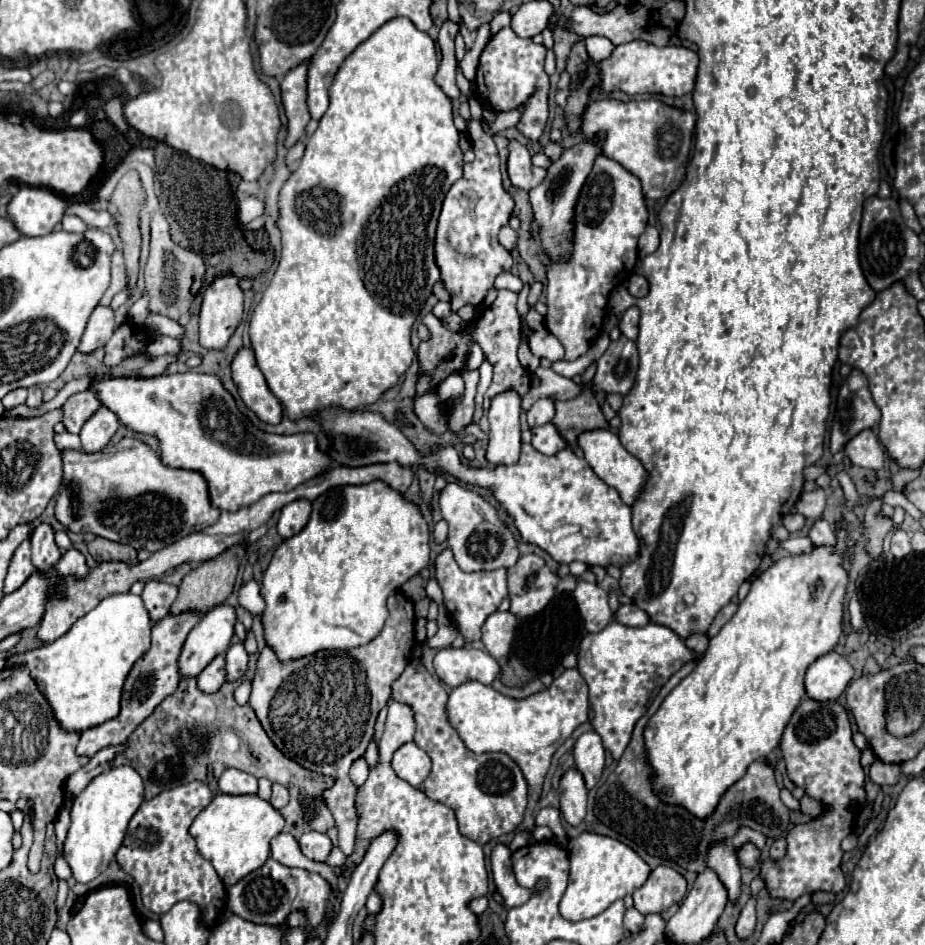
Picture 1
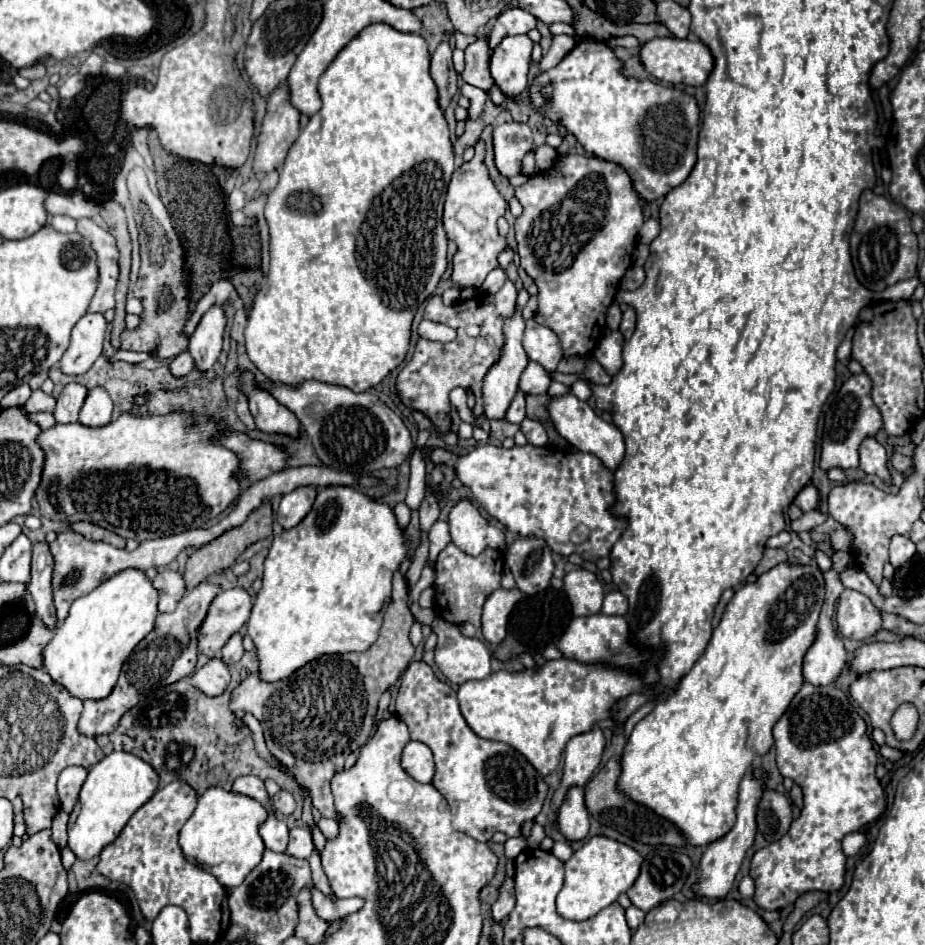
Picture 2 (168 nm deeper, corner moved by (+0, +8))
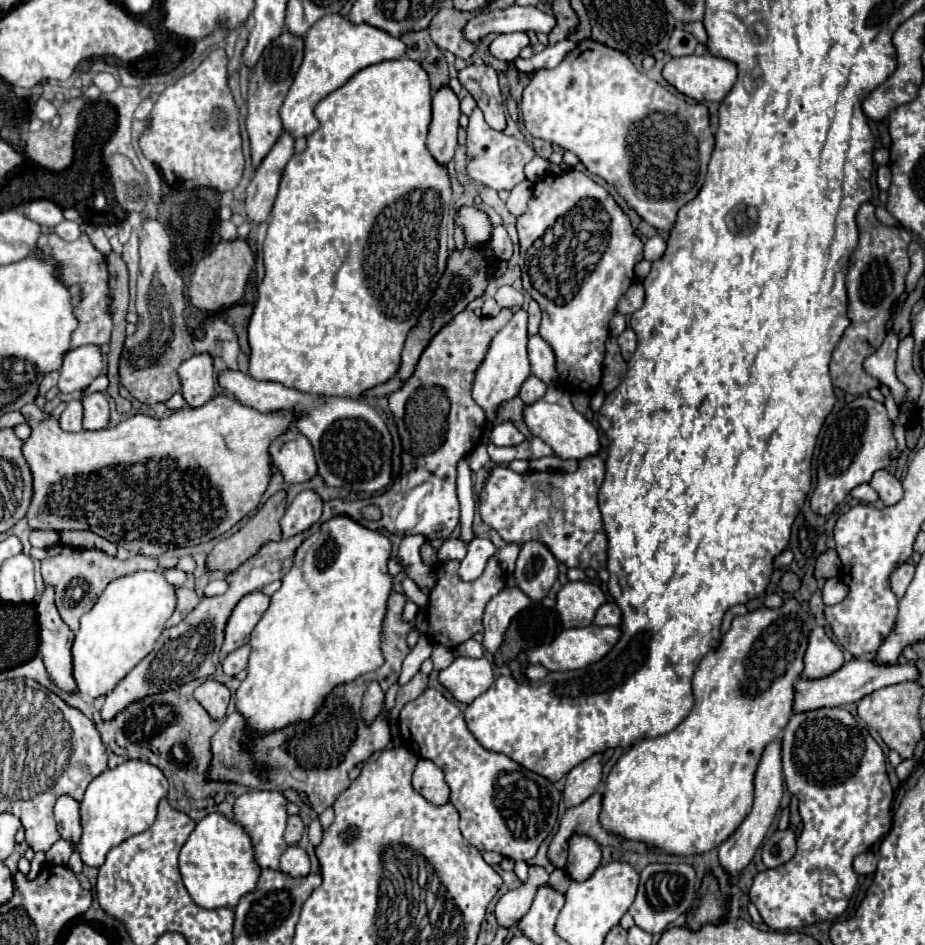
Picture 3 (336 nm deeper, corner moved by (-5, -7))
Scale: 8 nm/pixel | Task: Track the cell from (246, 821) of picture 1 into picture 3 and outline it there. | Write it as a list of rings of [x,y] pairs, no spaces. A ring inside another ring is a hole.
[[[210,813],[196,823],[188,841],[180,849],[178,867],[190,897],[198,907],[204,909],[216,907],[234,909],[238,905],[238,899],[256,887],[260,875],[260,867],[254,861],[250,837],[240,825],[228,821],[220,813]]]

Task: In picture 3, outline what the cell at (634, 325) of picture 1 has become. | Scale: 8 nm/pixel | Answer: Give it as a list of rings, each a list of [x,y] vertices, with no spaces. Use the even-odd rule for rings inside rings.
[[[628,327],[624,333],[620,333],[618,343],[620,343],[620,349],[622,349],[624,361],[628,361],[636,351],[636,335],[634,335],[634,331]]]

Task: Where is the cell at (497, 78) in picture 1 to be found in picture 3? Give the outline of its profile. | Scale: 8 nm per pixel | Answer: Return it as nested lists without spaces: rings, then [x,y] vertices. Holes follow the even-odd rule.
[[[560,41],[554,47],[546,47],[542,53],[532,55],[530,59],[516,59],[518,71],[534,71],[534,69],[552,69],[556,67],[570,51],[574,49],[572,41]]]

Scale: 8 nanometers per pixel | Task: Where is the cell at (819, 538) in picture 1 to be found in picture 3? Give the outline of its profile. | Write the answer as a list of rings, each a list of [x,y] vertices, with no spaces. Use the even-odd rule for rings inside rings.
[[[814,627],[808,635],[808,649],[804,653],[804,671],[806,679],[826,677],[838,667],[844,665],[844,655],[840,647],[824,633],[822,627]]]

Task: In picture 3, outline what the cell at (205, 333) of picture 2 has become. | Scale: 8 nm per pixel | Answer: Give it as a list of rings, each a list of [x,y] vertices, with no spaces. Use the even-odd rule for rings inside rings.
[[[194,355],[178,369],[182,397],[188,407],[202,407],[214,397],[216,379],[210,355]]]

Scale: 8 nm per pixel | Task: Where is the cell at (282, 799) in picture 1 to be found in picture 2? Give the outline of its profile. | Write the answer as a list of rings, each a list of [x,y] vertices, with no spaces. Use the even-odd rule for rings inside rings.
[[[281,790],[279,794],[273,796],[273,804],[275,804],[275,808],[277,808],[279,812],[283,812],[283,814],[293,814],[293,810],[295,810],[295,800],[293,800],[293,796],[291,796],[289,792],[285,792],[285,790]]]

